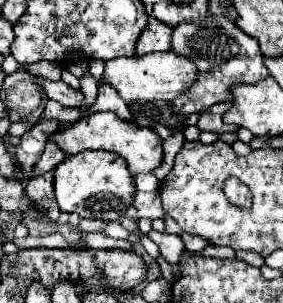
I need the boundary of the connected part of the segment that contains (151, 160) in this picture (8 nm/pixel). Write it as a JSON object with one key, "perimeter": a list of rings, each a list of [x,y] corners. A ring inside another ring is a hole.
{"perimeter":[[[92,113],[92,115],[76,121],[76,123],[72,123],[64,131],[54,133],[50,139],[56,145],[60,145],[68,155],[80,153],[80,151],[86,151],[86,149],[92,149],[92,151],[100,149],[100,151],[116,153],[128,163],[128,171],[132,175],[138,175],[142,171],[152,173],[156,167],[160,167],[160,163],[164,159],[162,139],[156,135],[156,131],[152,131],[148,127],[138,127],[130,121],[124,121],[114,113]]]}

